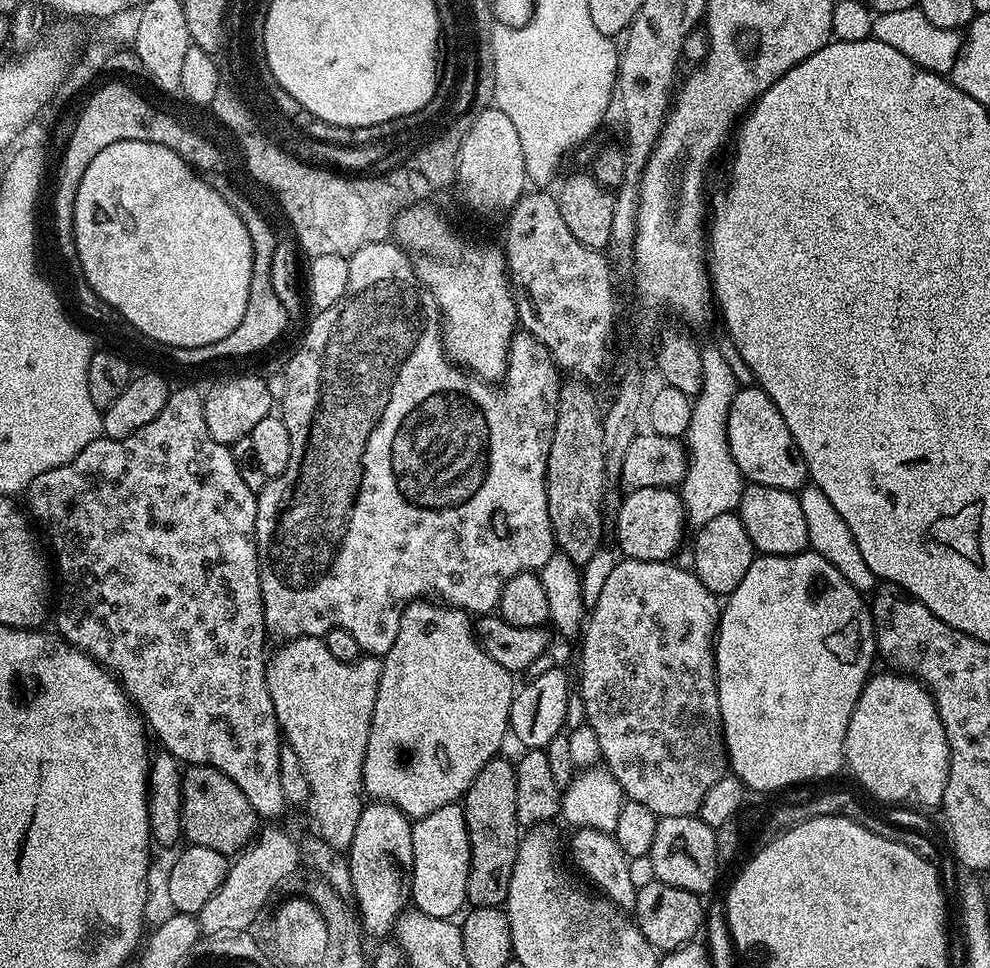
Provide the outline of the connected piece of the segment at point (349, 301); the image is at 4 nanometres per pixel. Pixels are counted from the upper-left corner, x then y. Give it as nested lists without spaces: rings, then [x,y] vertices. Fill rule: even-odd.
[[[381,242],[381,243],[378,243],[378,244],[371,244],[371,245],[370,245],[370,246],[362,246],[362,250],[358,250],[358,251],[357,251],[357,252],[355,252],[355,254],[353,254],[353,255],[352,255],[352,256],[350,256],[350,257],[348,257],[348,265],[349,265],[349,266],[350,266],[350,278],[349,278],[349,279],[348,279],[348,281],[347,281],[347,282],[346,282],[346,294],[342,294],[342,298],[338,298],[338,302],[334,302],[334,306],[330,306],[330,307],[329,307],[329,308],[327,308],[327,309],[326,309],[326,310],[322,310],[322,311],[321,311],[321,312],[316,312],[316,313],[315,313],[315,315],[313,315],[313,317],[314,317],[314,318],[313,318],[313,320],[312,320],[312,325],[310,325],[310,326],[309,326],[309,328],[308,328],[308,333],[306,333],[306,334],[305,334],[305,336],[304,336],[304,341],[302,341],[302,342],[301,342],[301,344],[300,344],[300,349],[298,349],[298,350],[297,350],[297,352],[296,352],[296,353],[294,353],[294,354],[293,354],[293,356],[292,356],[292,361],[290,361],[290,362],[289,362],[289,364],[288,364],[288,366],[286,366],[286,373],[287,373],[287,375],[288,375],[288,380],[289,380],[289,381],[288,381],[288,383],[287,383],[287,389],[286,389],[286,396],[285,396],[285,398],[284,398],[284,400],[283,400],[283,401],[282,401],[282,407],[284,407],[284,409],[282,409],[282,415],[283,415],[283,418],[284,418],[284,421],[285,421],[285,422],[286,422],[286,430],[290,430],[290,462],[286,462],[286,470],[282,470],[282,474],[278,474],[278,475],[277,475],[277,476],[274,476],[274,477],[271,477],[271,479],[269,479],[269,480],[268,480],[268,481],[267,481],[267,483],[265,483],[265,485],[264,485],[264,488],[263,488],[263,489],[262,489],[262,490],[261,490],[261,492],[260,492],[260,493],[259,493],[259,494],[258,494],[258,495],[257,495],[257,497],[256,497],[256,549],[257,549],[257,550],[258,550],[258,558],[259,558],[259,559],[260,559],[260,585],[261,585],[261,586],[262,586],[262,602],[263,602],[263,603],[264,603],[264,627],[265,627],[265,629],[267,629],[267,631],[268,631],[268,632],[269,632],[269,633],[271,633],[271,635],[272,635],[272,632],[273,632],[273,634],[274,634],[274,635],[276,635],[276,636],[280,636],[280,637],[279,637],[279,638],[283,638],[283,639],[284,639],[284,640],[296,640],[296,639],[298,639],[298,638],[299,638],[299,636],[319,636],[319,637],[321,637],[321,638],[322,638],[322,637],[324,637],[324,635],[326,635],[326,633],[328,633],[328,632],[329,632],[329,630],[330,630],[330,629],[331,629],[331,628],[341,628],[341,629],[342,629],[342,630],[350,630],[350,634],[354,634],[354,639],[356,639],[356,641],[357,641],[357,642],[358,642],[358,646],[359,646],[359,647],[360,647],[360,650],[361,650],[361,653],[364,653],[364,654],[367,654],[367,655],[369,655],[369,656],[375,656],[375,657],[377,657],[377,658],[382,658],[382,657],[384,657],[384,656],[385,656],[385,654],[387,654],[387,652],[388,652],[388,651],[389,651],[389,650],[390,650],[390,646],[394,646],[394,638],[398,638],[398,622],[399,622],[399,621],[400,621],[400,619],[401,619],[401,618],[402,618],[402,614],[403,614],[403,613],[404,613],[404,611],[405,611],[405,610],[406,610],[406,606],[407,606],[407,605],[408,605],[408,604],[410,604],[410,603],[412,603],[412,601],[413,601],[413,600],[418,600],[418,599],[421,599],[421,598],[435,598],[435,599],[436,599],[436,600],[437,600],[437,601],[440,601],[440,602],[443,602],[443,603],[445,603],[445,604],[447,604],[447,605],[449,605],[449,606],[451,606],[451,607],[454,607],[454,608],[462,608],[462,609],[464,609],[464,611],[465,611],[465,612],[467,612],[467,613],[469,613],[469,614],[488,614],[488,613],[491,613],[491,612],[492,612],[492,611],[493,611],[493,609],[495,609],[495,608],[496,608],[496,607],[497,607],[497,605],[499,605],[499,603],[500,603],[500,595],[501,595],[501,594],[502,594],[502,590],[503,590],[503,589],[504,589],[504,587],[505,587],[505,586],[506,586],[506,582],[510,582],[510,578],[514,578],[514,577],[515,577],[515,576],[516,576],[516,575],[518,575],[518,573],[519,573],[519,572],[536,572],[536,571],[537,571],[537,570],[538,570],[538,569],[540,569],[540,567],[541,567],[541,566],[543,566],[543,564],[545,564],[545,563],[546,563],[546,561],[548,561],[548,559],[549,559],[549,558],[550,558],[550,557],[551,557],[551,556],[553,556],[553,554],[554,554],[554,541],[553,541],[553,531],[552,531],[552,526],[551,526],[551,520],[550,520],[550,514],[549,514],[549,513],[548,513],[548,512],[547,512],[547,455],[548,455],[548,454],[549,454],[549,452],[550,452],[550,442],[551,442],[551,438],[552,438],[552,437],[553,437],[553,435],[554,435],[554,422],[555,422],[555,411],[556,411],[556,410],[558,410],[558,396],[559,396],[559,390],[560,390],[560,386],[561,386],[561,383],[562,383],[562,376],[561,376],[561,373],[560,373],[560,372],[559,372],[559,371],[558,371],[558,369],[557,369],[557,366],[556,366],[556,361],[555,361],[555,360],[553,360],[553,358],[552,358],[552,353],[551,353],[551,352],[548,352],[548,351],[547,351],[547,350],[546,350],[546,346],[542,346],[542,342],[538,342],[538,338],[534,338],[534,337],[533,337],[533,336],[531,336],[531,334],[530,334],[530,333],[529,333],[529,332],[525,332],[525,331],[523,331],[523,330],[520,330],[520,331],[517,331],[517,333],[516,333],[516,335],[515,335],[515,336],[513,336],[513,337],[512,337],[512,345],[511,345],[511,346],[510,346],[510,350],[509,350],[509,351],[508,351],[508,372],[507,372],[507,374],[506,374],[506,375],[505,375],[505,376],[504,376],[504,378],[503,378],[503,381],[502,381],[502,386],[500,386],[500,387],[504,387],[504,388],[500,388],[500,389],[498,389],[498,390],[497,390],[497,392],[495,392],[495,390],[494,390],[494,389],[492,389],[492,388],[495,388],[495,387],[493,387],[493,385],[492,385],[492,384],[491,384],[491,383],[488,383],[488,382],[485,382],[485,381],[483,381],[483,380],[481,380],[481,379],[480,379],[480,377],[479,377],[479,376],[474,376],[474,375],[471,375],[471,374],[469,374],[469,373],[468,373],[468,372],[467,372],[467,371],[465,371],[465,369],[464,369],[464,368],[463,368],[463,367],[460,367],[460,366],[457,366],[457,365],[455,365],[455,364],[453,364],[453,363],[452,363],[452,361],[451,361],[451,360],[449,360],[449,359],[448,359],[448,353],[447,353],[447,352],[445,352],[445,351],[444,351],[444,341],[443,341],[443,339],[442,339],[442,317],[441,317],[441,314],[440,314],[440,307],[439,307],[439,306],[437,306],[437,304],[436,304],[436,299],[434,299],[434,298],[433,298],[433,296],[431,296],[431,295],[430,295],[430,294],[429,294],[429,292],[428,292],[428,290],[427,290],[427,288],[425,288],[425,287],[424,287],[424,285],[423,285],[423,284],[421,284],[421,283],[420,283],[420,279],[419,279],[419,278],[417,278],[417,276],[416,276],[416,270],[415,270],[415,267],[414,267],[414,264],[413,264],[413,261],[412,261],[412,260],[411,260],[411,259],[410,259],[410,256],[409,256],[409,253],[408,253],[408,252],[407,252],[407,251],[405,251],[405,249],[403,249],[403,248],[401,248],[401,247],[400,247],[400,245],[399,245],[399,244],[397,244],[397,243],[395,243],[395,242]]]

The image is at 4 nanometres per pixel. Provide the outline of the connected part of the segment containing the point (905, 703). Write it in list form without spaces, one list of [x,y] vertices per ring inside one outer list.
[[[883,671],[869,676],[854,714],[850,714],[844,743],[847,771],[856,775],[857,782],[870,795],[888,804],[921,804],[939,809],[944,803],[950,750],[936,703],[919,680]]]

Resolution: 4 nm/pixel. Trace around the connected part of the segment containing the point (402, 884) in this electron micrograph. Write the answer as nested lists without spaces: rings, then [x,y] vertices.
[[[368,802],[360,809],[358,826],[354,826],[354,838],[346,849],[352,896],[360,907],[358,924],[365,933],[384,938],[393,931],[400,913],[409,907],[412,895],[412,867],[414,866],[414,842],[412,841],[413,821],[392,804]]]

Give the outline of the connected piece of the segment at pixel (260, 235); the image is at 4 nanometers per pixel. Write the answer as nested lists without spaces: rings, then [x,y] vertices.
[[[234,200],[233,210],[240,215],[246,226],[246,234],[250,234],[252,247],[252,273],[250,274],[250,298],[246,302],[246,314],[242,314],[242,322],[234,326],[234,330],[226,338],[214,342],[210,346],[202,346],[204,352],[184,352],[184,366],[204,364],[211,360],[224,360],[227,356],[252,356],[263,348],[268,348],[284,332],[284,327],[290,324],[285,306],[278,300],[271,282],[272,236],[264,221],[256,216],[256,212],[242,200]]]

